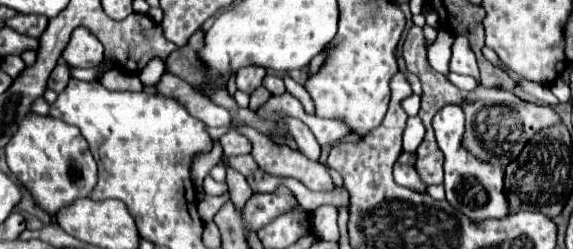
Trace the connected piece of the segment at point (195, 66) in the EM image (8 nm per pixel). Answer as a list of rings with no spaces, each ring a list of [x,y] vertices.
[[[198,30],[196,34],[192,34],[192,38],[188,40],[186,46],[174,50],[174,54],[170,54],[166,58],[168,72],[186,80],[194,88],[202,88],[204,86],[204,66],[196,56],[196,52],[202,46],[204,46],[204,32]]]

